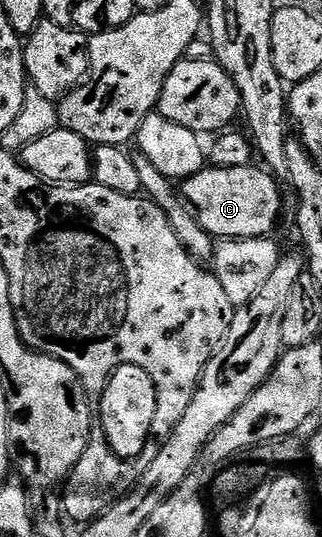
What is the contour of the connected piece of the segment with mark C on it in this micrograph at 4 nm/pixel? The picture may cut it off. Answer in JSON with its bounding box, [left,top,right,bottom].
[184,165,282,240]

